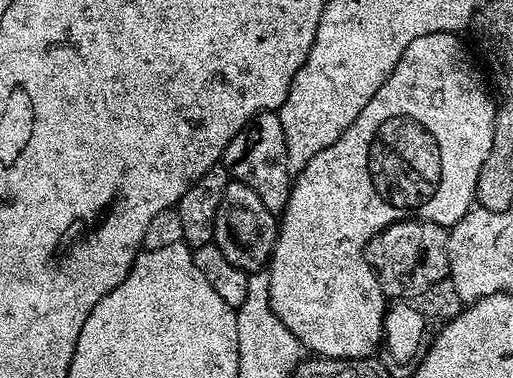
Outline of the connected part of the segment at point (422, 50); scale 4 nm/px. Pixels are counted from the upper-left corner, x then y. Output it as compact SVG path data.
M435 32L434 34L422 34L422 38L414 38L410 46L402 54L398 66L382 82L382 86L362 106L362 114L354 118L354 122L334 142L334 146L326 146L306 166L301 172L295 173L290 184L290 198L286 202L284 211L278 220L278 231L276 234L276 245L272 251L272 258L266 265L266 271L270 278L270 306L274 314L298 338L298 342L309 353L325 356L326 358L338 358L339 360L362 360L373 355L372 352L381 347L384 338L384 310L386 307L386 297L380 290L380 283L374 274L374 270L368 265L366 259L366 249L370 241L376 237L383 228L389 228L397 220L407 220L415 218L418 220L429 220L435 224L441 224L445 230L458 223L466 213L474 207L476 199L476 183L478 174L482 170L482 162L486 162L486 154L490 154L490 146L494 142L494 126L496 125L497 105L492 104L488 97L488 92L484 89L484 84L480 81L480 76L476 73L476 68L472 65L472 60L468 57L468 52L464 49L461 37L455 32Z

